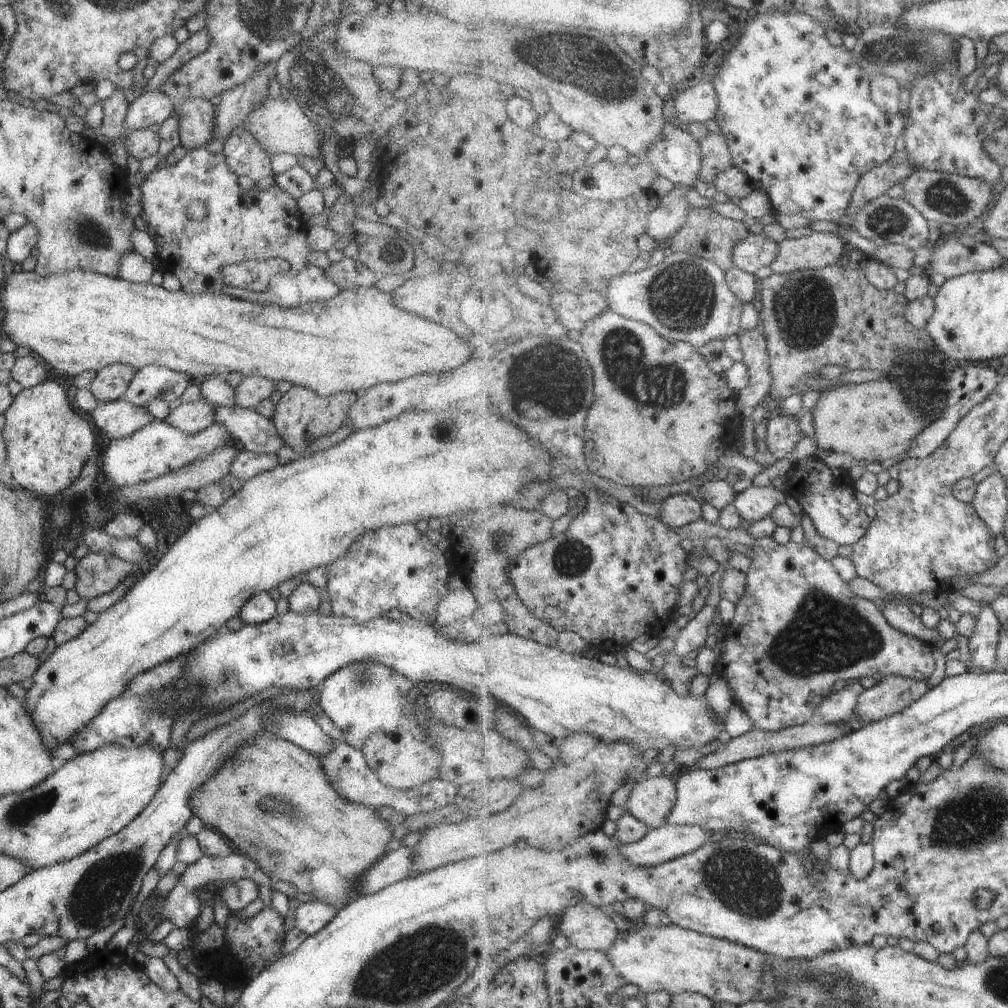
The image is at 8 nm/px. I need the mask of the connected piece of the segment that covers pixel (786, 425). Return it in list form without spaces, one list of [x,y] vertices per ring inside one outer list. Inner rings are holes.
[[[780,413],[770,417],[766,430],[768,450],[777,460],[791,456],[795,452],[795,446],[806,436],[806,432],[802,429],[802,422],[797,415]]]

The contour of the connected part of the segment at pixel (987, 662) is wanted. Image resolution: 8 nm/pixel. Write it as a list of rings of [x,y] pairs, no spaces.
[[[983,601],[975,634],[968,639],[972,652],[972,666],[969,667],[969,672],[993,672],[998,660],[1002,627],[1002,622],[992,607],[992,603]]]

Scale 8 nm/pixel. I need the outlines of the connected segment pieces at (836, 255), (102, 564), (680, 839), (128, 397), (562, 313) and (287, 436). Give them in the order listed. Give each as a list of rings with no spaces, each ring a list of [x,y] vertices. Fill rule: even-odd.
[[[816,231],[798,239],[785,238],[779,246],[778,259],[771,269],[781,274],[837,265],[848,247],[839,234]]]
[[[91,551],[76,562],[74,571],[75,592],[86,599],[109,592],[129,575],[136,579],[142,573],[139,565],[121,560],[111,553]]]
[[[665,824],[658,829],[650,829],[649,834],[636,843],[628,845],[620,844],[620,852],[633,866],[639,868],[658,867],[661,863],[666,863],[682,856],[690,855],[707,844],[709,836],[713,831],[706,831],[700,826]]]
[[[145,365],[135,371],[120,399],[136,407],[144,406],[154,398],[169,402],[179,397],[191,379],[191,375],[161,365]]]
[[[551,290],[551,294],[552,307],[569,331],[581,332],[589,320],[609,309],[606,295],[599,291],[570,293]]]
[[[292,385],[274,405],[275,410],[270,418],[275,427],[276,435],[283,441],[284,446],[291,450],[304,451],[315,438],[331,434],[346,422],[347,411],[357,394],[343,391],[328,397],[317,396],[309,389]]]

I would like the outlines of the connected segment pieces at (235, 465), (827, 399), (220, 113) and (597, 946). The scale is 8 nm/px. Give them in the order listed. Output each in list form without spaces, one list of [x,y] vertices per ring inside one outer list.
[[[240,448],[228,469],[234,478],[247,482],[255,475],[272,469],[277,465],[276,453],[257,454]]]
[[[884,377],[876,381],[866,380],[864,383],[833,386],[821,394],[811,408],[811,414],[819,448],[849,454],[859,462],[858,464],[862,464],[869,460],[888,463],[897,457],[907,458],[906,454],[910,451],[910,444],[914,442],[914,438],[933,422],[933,417],[928,420],[917,410],[911,410],[903,390],[895,382],[889,382],[889,379]]]
[[[265,63],[242,83],[219,94],[220,102],[214,109],[212,138],[227,138],[233,128],[244,123],[246,116],[264,101],[271,78],[275,78],[274,65]]]
[[[589,902],[574,904],[561,915],[560,933],[581,952],[593,949],[605,953],[618,939],[617,924],[603,909]]]

